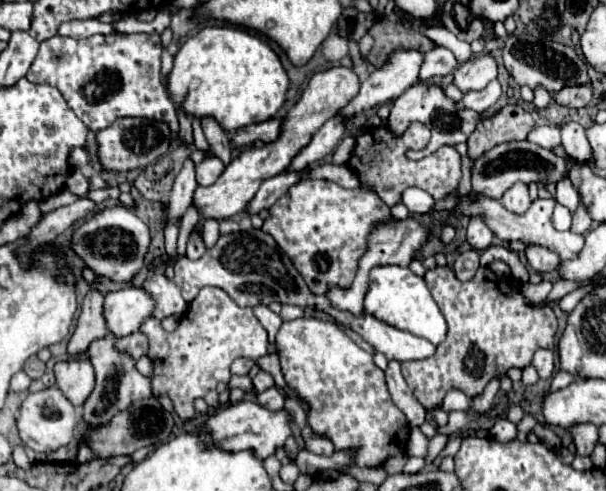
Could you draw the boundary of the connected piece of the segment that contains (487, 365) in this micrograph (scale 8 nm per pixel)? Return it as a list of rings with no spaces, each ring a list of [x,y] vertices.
[[[437,265],[435,269],[427,269],[425,283],[449,327],[447,339],[437,345],[431,357],[401,363],[409,389],[425,409],[439,407],[451,389],[479,397],[491,379],[503,377],[513,367],[527,367],[537,349],[553,349],[557,331],[553,309],[531,303],[523,295],[521,285],[509,283],[509,277],[491,277],[487,271],[481,277],[461,283],[449,265]]]

